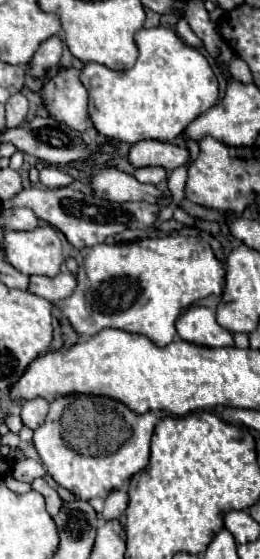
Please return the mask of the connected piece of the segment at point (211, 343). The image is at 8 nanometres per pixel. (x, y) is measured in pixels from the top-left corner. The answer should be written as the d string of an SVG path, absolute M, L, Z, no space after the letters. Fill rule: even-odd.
M203 303L189 307L177 319L177 335L203 347L233 347L233 335L215 321L215 309Z

